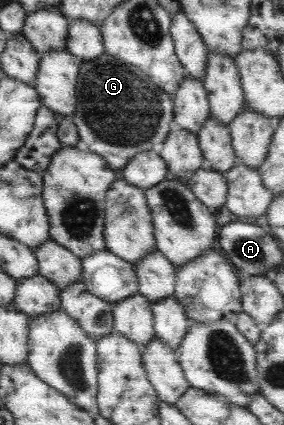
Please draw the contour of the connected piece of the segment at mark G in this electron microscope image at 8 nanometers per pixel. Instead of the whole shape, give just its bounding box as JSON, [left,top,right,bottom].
[70,52,173,170]

